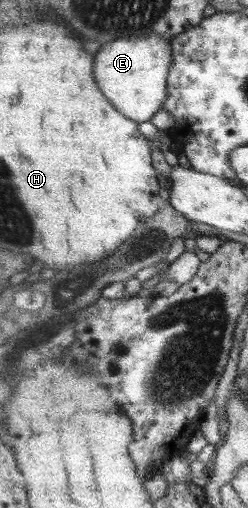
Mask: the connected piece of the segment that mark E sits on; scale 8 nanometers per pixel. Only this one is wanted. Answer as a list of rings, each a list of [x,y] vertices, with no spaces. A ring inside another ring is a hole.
[[[149,36],[139,38],[139,42],[133,44],[133,40],[117,40],[117,42],[107,42],[101,46],[97,58],[94,60],[94,75],[99,88],[106,94],[106,97],[113,103],[113,106],[127,115],[127,118],[135,122],[149,122],[167,100],[168,95],[168,74],[173,62],[171,41],[159,36]]]

